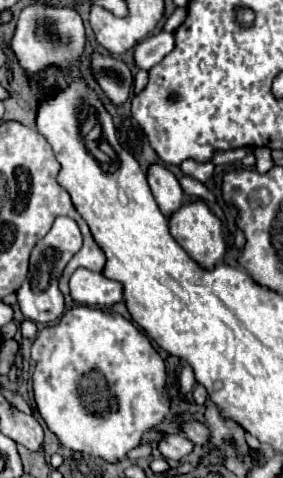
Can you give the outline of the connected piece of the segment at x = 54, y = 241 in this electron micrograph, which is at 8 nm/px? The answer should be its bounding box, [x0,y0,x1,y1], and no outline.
[16,216,82,322]

